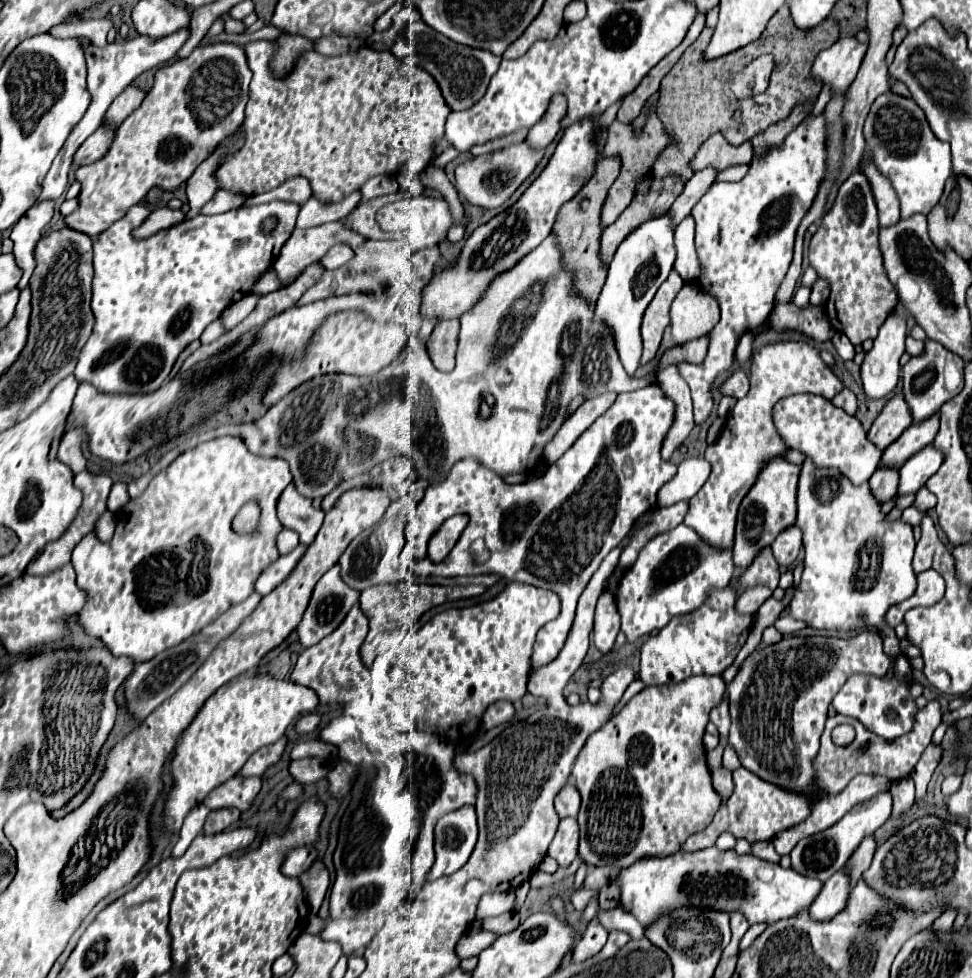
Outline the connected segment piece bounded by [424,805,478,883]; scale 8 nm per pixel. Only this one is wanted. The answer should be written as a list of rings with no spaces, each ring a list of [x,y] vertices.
[[[464,805],[448,815],[442,815],[434,829],[436,861],[428,871],[424,883],[458,871],[468,861],[476,845],[476,835],[476,809],[472,805]]]

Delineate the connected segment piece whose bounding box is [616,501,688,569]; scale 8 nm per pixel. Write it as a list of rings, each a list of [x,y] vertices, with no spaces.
[[[680,501],[676,505],[670,505],[670,507],[652,507],[646,513],[642,513],[636,519],[634,529],[630,531],[630,537],[628,537],[630,541],[622,549],[616,567],[628,569],[636,561],[640,547],[644,547],[644,543],[648,539],[652,539],[652,535],[658,535],[660,531],[670,531],[672,527],[682,523],[682,519],[686,515],[686,505],[688,505],[688,501]]]

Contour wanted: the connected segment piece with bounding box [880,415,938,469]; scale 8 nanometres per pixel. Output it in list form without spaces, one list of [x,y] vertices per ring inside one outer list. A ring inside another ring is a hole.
[[[936,415],[918,425],[912,423],[892,445],[888,445],[888,449],[884,449],[880,465],[894,469],[902,467],[902,463],[906,463],[912,455],[916,455],[920,449],[932,443],[932,439],[936,437],[936,427],[938,427]]]

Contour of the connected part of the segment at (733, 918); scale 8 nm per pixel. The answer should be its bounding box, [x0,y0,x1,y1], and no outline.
[730,913,748,945]

